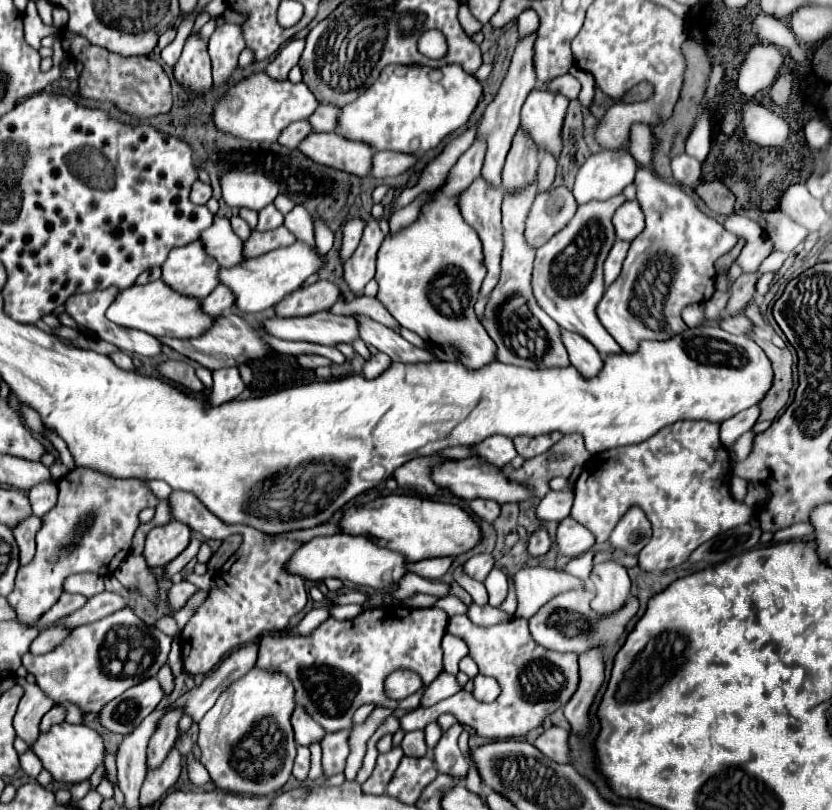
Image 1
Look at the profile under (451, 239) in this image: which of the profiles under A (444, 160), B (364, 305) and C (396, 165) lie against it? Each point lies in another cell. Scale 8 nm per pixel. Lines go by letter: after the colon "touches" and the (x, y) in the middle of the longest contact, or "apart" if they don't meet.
A: touches (453, 166)
B: touches (387, 311)
C: apart

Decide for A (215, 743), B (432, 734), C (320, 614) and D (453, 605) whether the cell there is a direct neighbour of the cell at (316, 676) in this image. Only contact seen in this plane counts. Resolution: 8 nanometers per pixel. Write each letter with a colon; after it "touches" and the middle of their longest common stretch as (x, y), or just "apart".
A: touches (284, 675)
B: apart
C: touches (307, 633)
D: touches (441, 610)

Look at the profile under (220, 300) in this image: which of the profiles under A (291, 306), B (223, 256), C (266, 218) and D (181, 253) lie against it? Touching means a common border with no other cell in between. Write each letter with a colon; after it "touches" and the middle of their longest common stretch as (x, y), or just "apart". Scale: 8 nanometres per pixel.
A: apart
B: apart
C: apart
D: touches (210, 292)

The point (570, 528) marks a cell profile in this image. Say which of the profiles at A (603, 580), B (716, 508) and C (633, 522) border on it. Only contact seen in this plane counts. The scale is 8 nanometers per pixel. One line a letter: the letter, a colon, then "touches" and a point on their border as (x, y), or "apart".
A: apart
B: touches (586, 527)
C: apart

